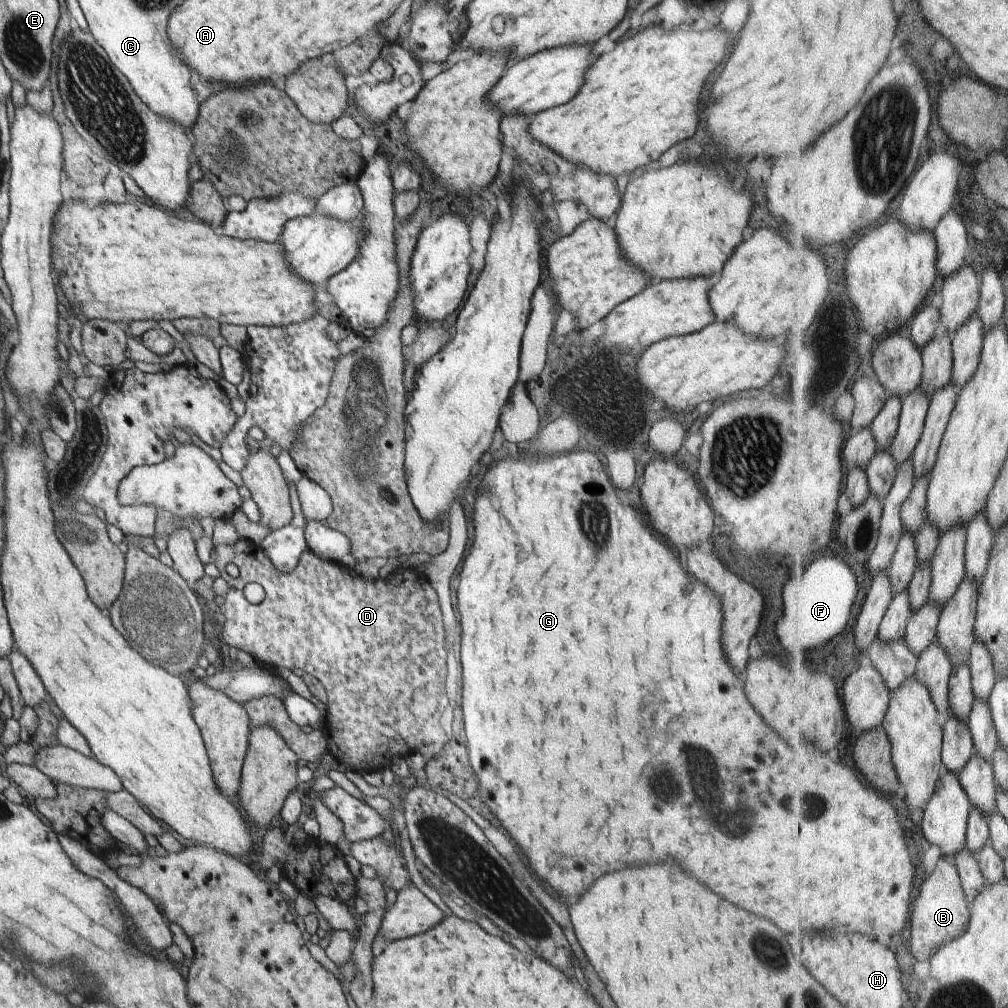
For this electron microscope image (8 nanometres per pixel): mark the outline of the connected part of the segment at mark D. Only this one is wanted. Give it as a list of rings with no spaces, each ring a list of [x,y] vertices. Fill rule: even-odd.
[[[243,538],[232,544],[232,546],[218,545],[214,548],[216,549],[215,565],[221,572],[221,577],[226,580],[229,586],[228,592],[218,601],[221,608],[220,612],[226,617],[226,622],[220,624],[222,645],[227,648],[235,646],[240,650],[244,650],[244,652],[248,652],[258,663],[269,669],[280,667],[294,670],[294,668],[300,668],[305,673],[316,677],[323,684],[327,692],[327,713],[326,726],[322,733],[327,742],[328,752],[335,760],[363,774],[366,771],[378,771],[390,766],[394,756],[406,758],[412,753],[420,752],[428,761],[439,754],[443,749],[442,747],[449,741],[440,724],[442,712],[450,705],[450,699],[446,695],[446,673],[448,668],[446,654],[448,651],[446,649],[444,618],[439,605],[439,598],[434,587],[422,571],[415,571],[416,576],[414,578],[408,576],[408,581],[406,581],[406,576],[402,574],[402,570],[398,570],[398,574],[394,574],[394,578],[382,579],[378,577],[376,580],[367,581],[356,573],[352,574],[350,569],[342,565],[337,566],[335,562],[323,561],[307,548],[300,555],[296,568],[291,573],[282,573],[270,562],[261,547],[252,540]],[[227,564],[236,564],[239,568],[239,576],[234,578],[226,573]],[[248,582],[258,582],[263,586],[266,594],[262,603],[252,604],[244,597],[242,590]]]

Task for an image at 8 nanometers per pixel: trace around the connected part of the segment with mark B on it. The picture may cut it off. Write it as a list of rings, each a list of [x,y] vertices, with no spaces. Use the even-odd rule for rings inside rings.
[[[944,857],[936,872],[933,872],[921,885],[920,895],[913,902],[912,948],[920,961],[931,958],[948,943],[963,937],[973,920],[972,903],[966,892],[963,876],[951,857]]]

